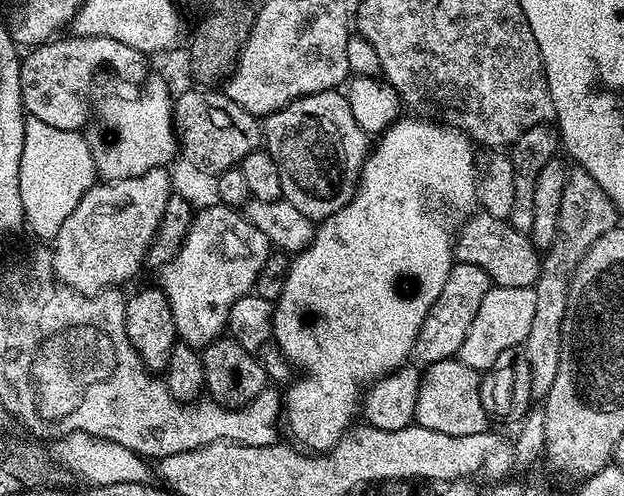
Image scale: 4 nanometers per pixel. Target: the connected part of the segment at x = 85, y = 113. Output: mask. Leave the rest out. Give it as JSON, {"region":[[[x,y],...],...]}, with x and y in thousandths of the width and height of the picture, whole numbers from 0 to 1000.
{"region":[[[106,71],[95,79],[82,79],[71,91],[56,91],[48,107],[32,123],[32,192],[37,222],[46,234],[64,240],[64,248],[79,248],[82,256],[96,256],[96,264],[131,264],[139,258],[147,236],[147,204],[144,212],[144,169],[151,163],[157,139],[178,139],[189,155],[202,163],[226,165],[236,153],[236,109],[218,103],[218,95],[205,95],[199,87],[186,87],[186,79],[165,75],[122,75]]]}

